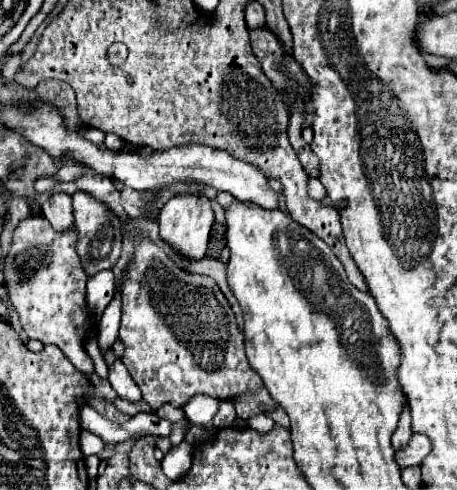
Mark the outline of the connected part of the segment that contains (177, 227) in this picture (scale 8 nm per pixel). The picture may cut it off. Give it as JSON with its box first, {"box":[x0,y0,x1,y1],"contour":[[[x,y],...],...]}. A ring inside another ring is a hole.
{"box":[158,196,214,262],"contour":[[[174,196],[170,198],[164,208],[160,210],[158,224],[160,224],[160,238],[184,260],[198,262],[206,256],[208,240],[210,240],[210,228],[214,222],[214,212],[210,208],[210,200],[202,196]]]}

